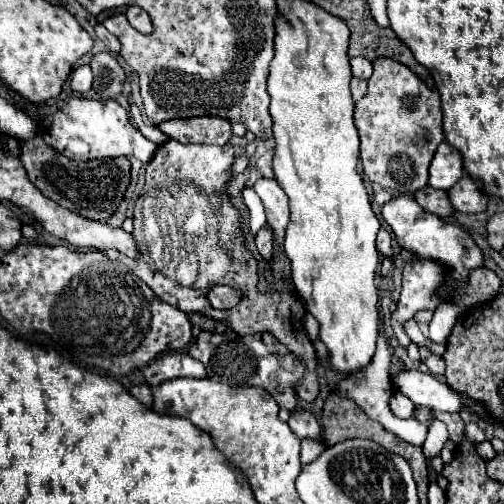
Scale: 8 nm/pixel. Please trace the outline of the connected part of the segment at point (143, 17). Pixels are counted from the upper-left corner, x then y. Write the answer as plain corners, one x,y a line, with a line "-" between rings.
129,7
127,9
127,19
129,19
129,23
139,31
139,33
149,33
149,31
153,31
153,25
151,25
151,19
149,19
149,15
141,9
141,7

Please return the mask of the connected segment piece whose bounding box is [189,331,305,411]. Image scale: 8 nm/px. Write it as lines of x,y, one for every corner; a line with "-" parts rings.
201,331
199,337
193,341
193,345
189,347
189,355
205,365
207,377
211,381
237,385
237,387
265,387
279,403
279,407
285,407
289,411
297,407
297,395
293,383
303,377
305,365
297,357
293,357
269,333
241,337
233,331
225,331
225,333

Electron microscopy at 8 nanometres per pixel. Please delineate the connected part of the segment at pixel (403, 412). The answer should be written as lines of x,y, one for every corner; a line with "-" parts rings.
395,391
391,397
391,411
401,417
401,419
409,419
415,411
415,405
409,397
405,397
401,391

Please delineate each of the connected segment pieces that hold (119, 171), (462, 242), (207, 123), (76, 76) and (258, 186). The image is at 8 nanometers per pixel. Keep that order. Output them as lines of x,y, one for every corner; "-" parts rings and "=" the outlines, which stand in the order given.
41,137
21,143
21,163
29,169
31,183
49,199
59,203
61,207
75,211
81,217
105,221
109,219
119,203
131,181
131,163
127,157
117,159
93,159
93,161
73,161
61,155
57,149
49,147
=
411,195
393,197
391,201
387,201
383,205
381,213
383,213
383,219
391,225
393,233
397,237
397,243
401,247
413,251
421,259
435,259
435,261
447,265
455,279
463,279
469,275
471,269
483,267
483,255
481,255
481,249
475,245
473,237
465,229
443,221
435,213
423,211
423,207
=
193,117
159,123
159,129
181,143
225,145
231,139
231,123
221,117
=
81,65
71,75
71,87
75,93
85,93
92,87
93,73
89,65
=
265,177
257,179
253,189
261,197
267,213
267,223
273,227
275,241
281,245
285,239
285,227
289,223
289,205
285,191
279,187
275,179
265,179

